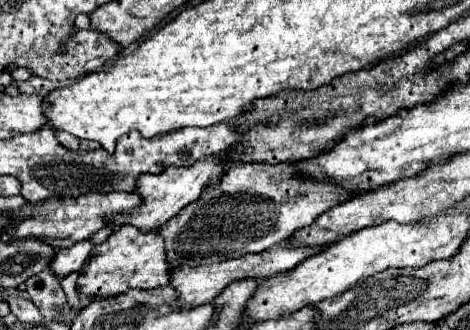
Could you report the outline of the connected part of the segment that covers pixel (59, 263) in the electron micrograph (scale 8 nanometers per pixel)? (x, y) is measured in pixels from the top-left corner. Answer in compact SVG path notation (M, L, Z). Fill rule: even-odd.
M92 241L76 243L70 249L56 249L54 263L50 265L50 271L54 271L54 275L58 275L60 279L64 279L66 275L70 275L74 271L80 271L84 267L84 263L88 261L92 249L94 249Z

